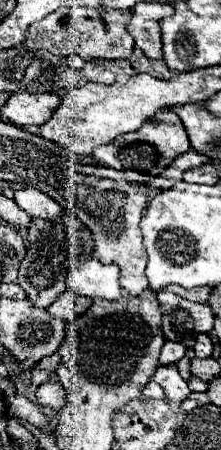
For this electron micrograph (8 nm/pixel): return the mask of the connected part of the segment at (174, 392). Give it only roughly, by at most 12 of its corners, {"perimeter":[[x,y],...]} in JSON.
{"perimeter":[[176,364],[158,366],[152,380],[166,398],[182,402],[190,394]]}

